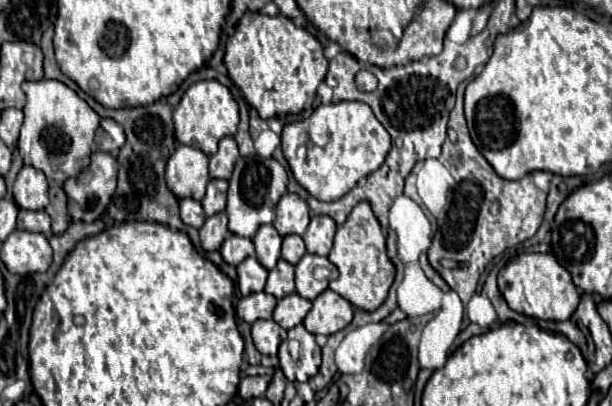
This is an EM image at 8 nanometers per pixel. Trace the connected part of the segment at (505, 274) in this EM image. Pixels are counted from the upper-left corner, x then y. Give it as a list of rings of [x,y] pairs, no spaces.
[[[551,253],[517,255],[499,271],[499,291],[513,311],[545,321],[565,321],[579,305],[579,291],[573,285],[571,273],[563,265],[559,265]]]

